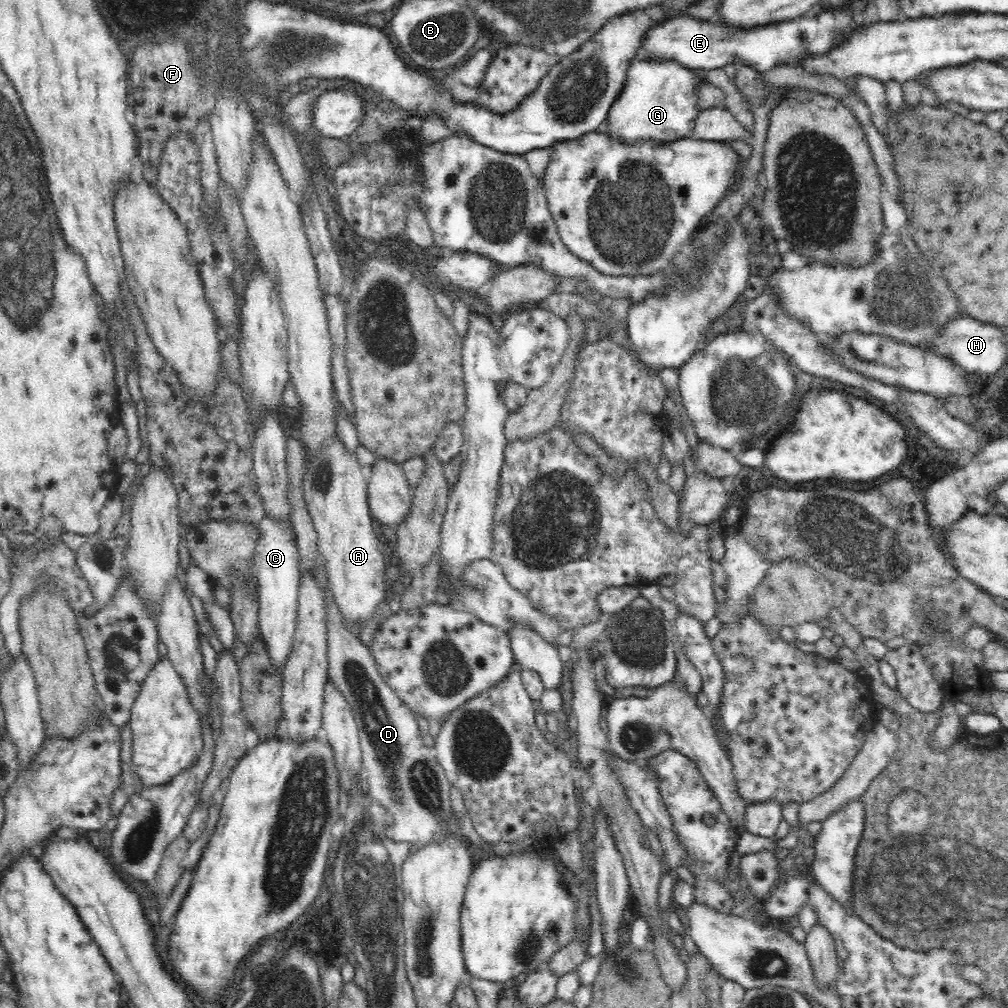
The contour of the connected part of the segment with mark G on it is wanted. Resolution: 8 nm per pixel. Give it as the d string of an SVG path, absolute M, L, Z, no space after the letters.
M646 48L634 58L629 68L622 93L613 102L606 116L606 136L618 146L627 149L641 149L642 146L661 147L685 138L695 138L695 126L704 110L700 106L700 87L705 84L705 80L700 72L680 64L676 59L650 55Z

